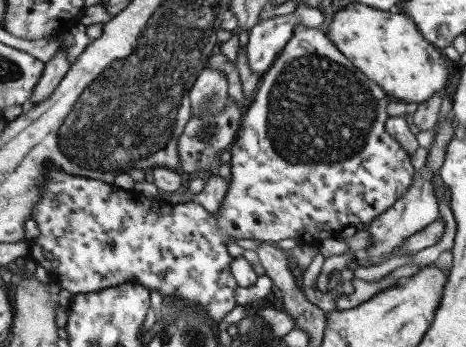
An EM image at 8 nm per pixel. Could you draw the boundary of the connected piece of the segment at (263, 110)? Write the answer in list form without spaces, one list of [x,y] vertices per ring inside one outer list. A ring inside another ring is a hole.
[[[297,24],[297,25],[296,25],[296,26],[294,26],[294,30],[292,30],[292,36],[290,36],[290,38],[288,38],[288,42],[287,42],[287,43],[286,43],[286,44],[285,44],[285,45],[284,45],[284,48],[283,48],[283,49],[282,49],[282,50],[281,50],[281,51],[280,51],[280,53],[278,53],[278,59],[276,59],[276,61],[274,61],[274,63],[273,63],[273,64],[272,64],[272,67],[271,67],[271,68],[270,68],[270,69],[269,69],[269,70],[268,70],[268,71],[267,71],[267,72],[266,72],[266,73],[265,73],[265,74],[264,74],[264,75],[263,75],[263,79],[262,79],[262,83],[261,83],[261,84],[260,84],[260,87],[259,87],[259,88],[258,88],[258,91],[257,91],[257,93],[256,93],[256,94],[255,94],[255,95],[254,95],[254,98],[253,98],[253,100],[251,100],[251,101],[250,101],[250,102],[249,102],[249,103],[248,103],[248,106],[247,106],[247,107],[246,107],[246,111],[245,111],[245,116],[244,116],[244,117],[243,117],[243,119],[242,119],[242,127],[241,127],[241,129],[240,129],[240,130],[239,130],[239,133],[238,133],[238,137],[237,137],[237,141],[236,141],[236,142],[234,142],[234,143],[233,143],[233,145],[232,145],[232,146],[231,146],[231,147],[230,147],[230,152],[232,152],[232,161],[231,161],[231,163],[230,163],[230,169],[231,169],[231,183],[230,183],[230,189],[228,189],[228,193],[226,193],[226,197],[224,197],[224,201],[223,201],[223,202],[222,202],[222,206],[220,206],[220,210],[218,210],[218,212],[216,212],[216,214],[212,214],[212,212],[208,212],[208,211],[205,211],[205,209],[204,209],[204,207],[202,207],[202,204],[200,204],[200,203],[198,203],[198,204],[196,204],[196,203],[194,203],[194,202],[182,202],[182,203],[181,203],[181,204],[174,204],[174,205],[172,205],[172,203],[169,203],[169,202],[167,202],[167,201],[166,201],[166,199],[163,199],[163,198],[162,198],[162,199],[160,199],[160,200],[158,200],[158,201],[154,201],[154,199],[153,199],[153,198],[151,198],[151,197],[150,197],[150,196],[148,196],[148,195],[147,195],[147,194],[144,194],[144,193],[142,193],[142,192],[140,192],[140,191],[137,191],[137,190],[136,190],[136,189],[132,189],[132,190],[126,190],[126,189],[120,189],[120,187],[116,187],[116,185],[114,185],[114,184],[110,184],[110,183],[106,183],[106,181],[105,181],[105,180],[102,180],[102,179],[90,179],[90,177],[89,177],[89,176],[86,176],[86,175],[70,175],[70,173],[69,173],[69,172],[68,172],[68,171],[63,171],[63,170],[62,170],[62,169],[61,169],[61,168],[58,168],[58,167],[54,167],[54,165],[50,165],[50,166],[49,166],[49,174],[50,174],[50,179],[48,179],[48,183],[46,183],[46,185],[44,185],[44,193],[42,193],[42,199],[40,199],[40,201],[38,201],[38,205],[37,205],[37,206],[36,206],[36,207],[34,207],[34,213],[33,213],[33,215],[32,215],[32,217],[33,217],[33,218],[34,218],[34,219],[35,219],[35,220],[36,220],[36,221],[37,221],[37,222],[38,222],[38,226],[40,226],[40,230],[42,230],[42,235],[40,235],[40,237],[38,237],[38,238],[36,238],[36,239],[34,239],[34,240],[33,240],[33,241],[32,241],[32,244],[33,244],[33,248],[32,248],[32,254],[33,254],[33,256],[34,256],[34,257],[35,257],[35,258],[37,258],[37,260],[38,260],[38,261],[39,261],[39,262],[40,262],[40,263],[42,263],[42,264],[43,264],[43,265],[44,265],[44,266],[47,266],[47,272],[48,272],[48,273],[49,273],[49,275],[50,275],[50,277],[51,277],[51,278],[52,278],[52,281],[54,281],[54,282],[57,282],[57,283],[59,283],[59,284],[60,284],[60,285],[61,285],[61,287],[62,287],[62,288],[63,288],[63,289],[66,289],[66,290],[67,290],[67,291],[70,291],[70,292],[71,292],[71,293],[74,293],[74,294],[90,294],[90,293],[97,293],[97,292],[100,292],[100,291],[103,291],[103,290],[108,290],[108,289],[111,289],[111,288],[114,288],[114,287],[119,287],[119,286],[122,286],[122,285],[125,285],[125,284],[130,284],[130,283],[136,283],[136,284],[139,284],[139,285],[142,285],[142,286],[143,286],[143,287],[146,287],[146,288],[147,288],[147,289],[148,289],[148,290],[149,290],[149,291],[154,291],[154,290],[156,290],[156,291],[158,291],[158,292],[160,292],[160,293],[161,293],[161,295],[162,295],[162,297],[164,297],[164,298],[166,298],[166,297],[168,297],[168,299],[170,299],[170,298],[172,298],[172,307],[171,307],[171,309],[170,309],[170,310],[169,310],[169,313],[170,313],[170,314],[171,314],[171,317],[172,317],[172,318],[173,318],[173,319],[174,319],[174,317],[178,317],[178,315],[182,315],[182,313],[183,313],[183,312],[184,312],[184,311],[186,311],[186,310],[199,310],[199,311],[200,311],[200,312],[205,312],[205,315],[206,315],[206,316],[208,316],[208,317],[209,317],[209,319],[210,319],[210,320],[212,320],[212,321],[213,321],[213,323],[214,323],[214,327],[216,327],[216,331],[217,331],[217,326],[218,326],[218,325],[220,325],[220,323],[224,323],[224,319],[226,319],[226,317],[228,317],[228,313],[230,313],[230,311],[232,311],[232,310],[233,310],[233,309],[236,309],[236,307],[238,307],[238,306],[240,306],[240,304],[239,304],[239,303],[238,303],[238,300],[237,300],[237,299],[236,299],[236,291],[237,291],[237,290],[238,290],[238,287],[239,287],[239,284],[238,284],[238,283],[237,283],[237,280],[236,280],[236,277],[235,277],[235,275],[234,275],[234,274],[233,274],[233,270],[232,270],[232,263],[233,263],[233,262],[234,262],[234,259],[235,259],[235,258],[234,258],[234,257],[232,257],[232,255],[230,255],[230,251],[228,251],[228,245],[230,245],[230,243],[235,243],[235,241],[236,241],[236,239],[253,239],[253,240],[256,240],[256,239],[260,239],[260,240],[261,240],[261,241],[262,241],[262,242],[268,242],[268,243],[273,243],[273,244],[275,244],[275,243],[277,243],[277,242],[279,242],[279,241],[280,241],[280,239],[295,239],[295,240],[296,240],[296,242],[297,242],[297,244],[298,244],[298,245],[301,245],[301,244],[302,244],[302,245],[308,245],[308,246],[310,246],[310,247],[314,247],[314,248],[316,248],[316,247],[317,247],[317,248],[318,248],[318,247],[319,247],[319,246],[320,246],[320,242],[321,242],[321,241],[322,241],[322,239],[326,239],[326,238],[327,238],[327,237],[334,237],[334,236],[337,236],[337,235],[338,235],[338,233],[339,233],[339,232],[340,232],[340,231],[341,231],[341,230],[343,230],[343,229],[344,229],[344,228],[345,228],[345,227],[346,227],[346,226],[352,226],[352,225],[353,225],[353,226],[354,226],[354,225],[355,225],[355,224],[357,224],[357,223],[364,223],[364,224],[367,224],[367,223],[368,223],[368,222],[369,222],[369,221],[372,221],[372,220],[374,220],[374,218],[376,218],[376,217],[378,217],[378,216],[379,216],[379,215],[380,215],[380,214],[381,214],[381,213],[382,213],[382,212],[384,212],[384,211],[386,211],[386,209],[388,209],[388,208],[389,208],[389,207],[392,207],[392,204],[393,204],[393,203],[394,203],[394,201],[396,201],[396,199],[398,199],[398,197],[400,197],[400,195],[404,195],[404,193],[406,193],[406,189],[408,189],[408,187],[410,187],[410,183],[412,183],[412,175],[413,175],[413,174],[414,174],[414,169],[413,169],[413,168],[412,168],[412,165],[411,165],[411,164],[410,164],[410,158],[409,158],[409,155],[408,155],[408,154],[406,154],[406,152],[405,152],[405,151],[404,151],[404,150],[403,150],[403,149],[402,149],[402,147],[400,147],[400,145],[399,145],[399,144],[398,144],[398,142],[396,142],[396,141],[395,141],[395,140],[394,140],[394,139],[392,139],[392,137],[391,137],[391,136],[390,136],[390,135],[388,135],[388,133],[386,133],[386,131],[385,131],[385,129],[384,129],[384,121],[386,121],[386,118],[387,118],[387,117],[388,117],[388,114],[387,114],[387,113],[386,113],[386,111],[385,111],[385,108],[386,108],[386,105],[388,105],[388,103],[389,103],[389,101],[390,101],[390,99],[388,99],[388,97],[387,97],[387,95],[386,95],[386,93],[385,93],[385,92],[384,92],[384,91],[383,91],[383,89],[382,89],[382,88],[381,88],[381,87],[378,87],[378,85],[376,85],[376,83],[374,83],[374,82],[372,82],[372,81],[371,81],[371,79],[368,79],[368,78],[367,78],[367,77],[366,77],[366,76],[365,76],[365,75],[364,75],[364,74],[363,74],[363,73],[362,73],[362,72],[361,72],[361,71],[360,71],[360,70],[359,70],[359,69],[356,69],[356,67],[354,67],[354,66],[352,66],[352,65],[351,65],[351,63],[350,63],[350,61],[348,61],[348,59],[346,59],[346,56],[344,56],[344,54],[342,54],[342,52],[340,52],[340,51],[338,51],[338,49],[337,49],[337,48],[336,48],[336,47],[334,47],[334,45],[333,45],[333,43],[332,43],[332,41],[331,41],[331,40],[330,40],[330,39],[329,39],[329,38],[328,38],[328,37],[327,37],[327,36],[326,36],[326,35],[325,35],[325,33],[324,33],[324,32],[323,32],[323,30],[322,30],[322,29],[320,29],[320,28],[312,28],[312,27],[306,27],[306,26],[304,26],[304,25],[302,25],[302,24]]]

